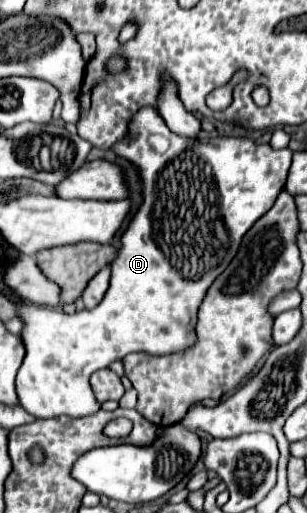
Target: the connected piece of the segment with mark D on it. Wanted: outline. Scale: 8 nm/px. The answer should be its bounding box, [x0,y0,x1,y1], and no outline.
[17,107,291,419]

